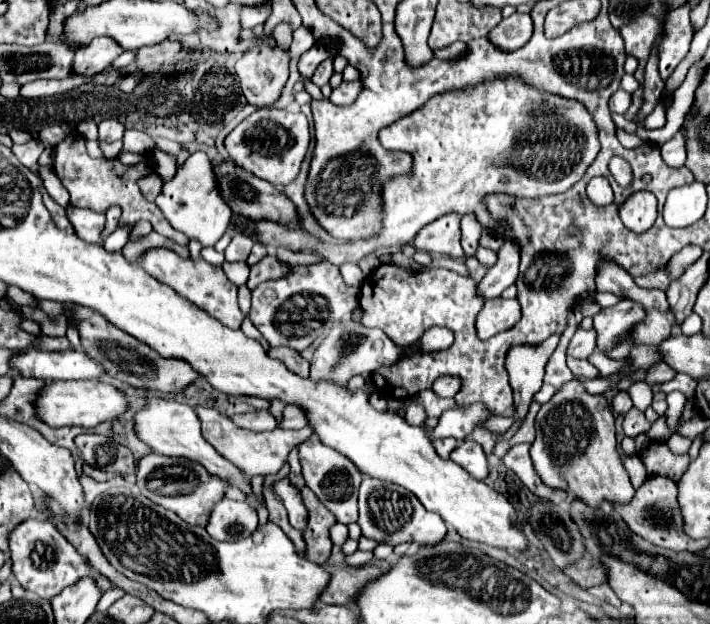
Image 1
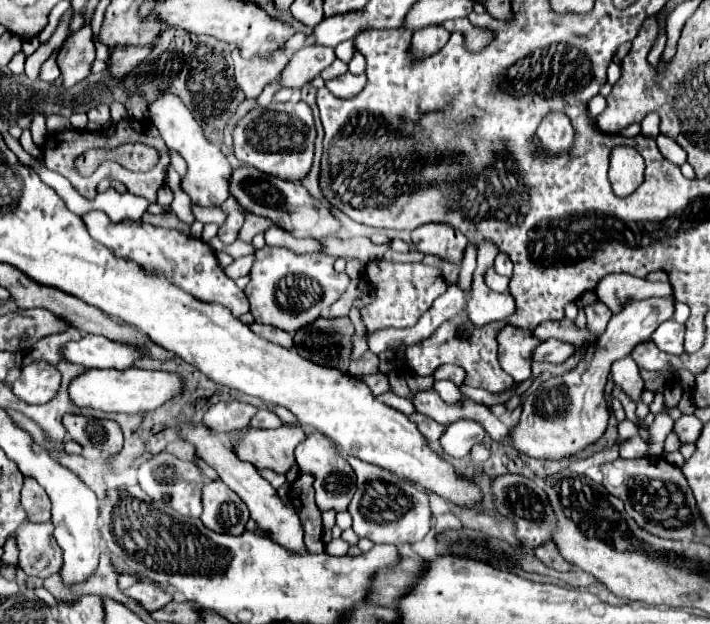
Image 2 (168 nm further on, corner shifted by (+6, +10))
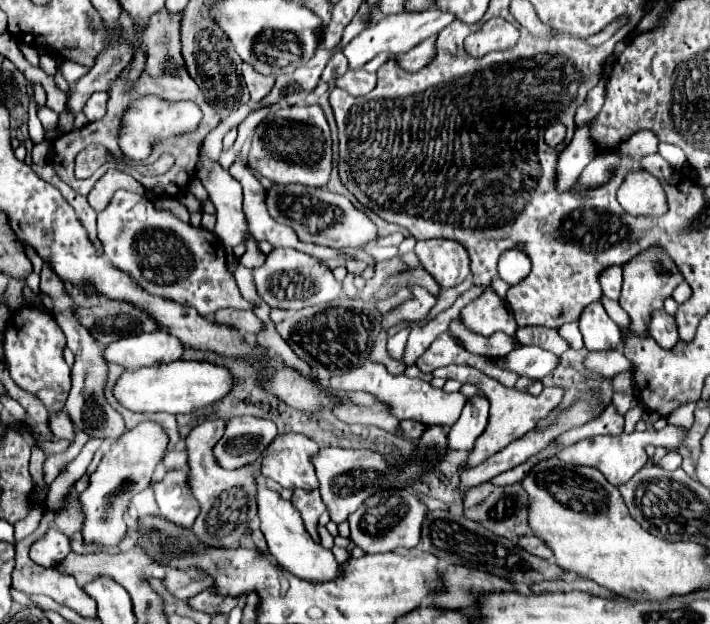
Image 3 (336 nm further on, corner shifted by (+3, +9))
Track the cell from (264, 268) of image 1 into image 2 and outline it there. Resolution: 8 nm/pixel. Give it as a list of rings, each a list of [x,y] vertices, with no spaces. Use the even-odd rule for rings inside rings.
[[[253,255],[235,259],[235,261],[225,269],[225,275],[227,275],[229,279],[239,279],[239,277],[243,277],[243,275],[247,275],[247,273],[251,271],[251,265],[253,265]]]

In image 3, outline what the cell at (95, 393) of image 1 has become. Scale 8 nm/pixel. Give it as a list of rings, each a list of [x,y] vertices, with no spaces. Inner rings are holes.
[[[176,360],[164,366],[126,370],[116,386],[114,398],[128,410],[140,414],[152,412],[168,412],[168,414],[186,414],[206,404],[214,404],[222,396],[226,396],[232,388],[232,378],[228,370],[220,366],[212,366],[208,362],[192,362],[192,360]]]

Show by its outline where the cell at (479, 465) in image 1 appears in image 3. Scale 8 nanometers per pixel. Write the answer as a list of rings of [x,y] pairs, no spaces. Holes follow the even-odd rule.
[[[474,396],[468,400],[468,404],[462,410],[462,416],[448,432],[448,448],[450,450],[472,450],[476,444],[476,438],[486,430],[488,426],[488,400]]]

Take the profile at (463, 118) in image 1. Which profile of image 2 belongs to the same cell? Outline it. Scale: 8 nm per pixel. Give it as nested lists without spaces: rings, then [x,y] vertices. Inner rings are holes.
[[[549,113],[537,129],[545,153],[559,153],[573,145],[573,127],[563,113]]]

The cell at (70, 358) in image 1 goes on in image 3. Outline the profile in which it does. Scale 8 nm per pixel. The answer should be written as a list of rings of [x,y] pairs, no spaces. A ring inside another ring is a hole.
[[[154,330],[112,342],[104,350],[104,360],[128,370],[138,370],[144,366],[158,366],[178,360],[182,352],[184,346],[180,340],[172,338],[166,330]]]

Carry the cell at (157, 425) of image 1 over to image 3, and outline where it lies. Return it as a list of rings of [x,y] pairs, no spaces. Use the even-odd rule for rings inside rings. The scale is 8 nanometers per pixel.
[[[258,484],[258,516],[260,516],[260,530],[268,542],[268,552],[284,566],[284,570],[292,572],[294,576],[310,582],[326,582],[340,574],[340,564],[334,560],[332,552],[324,546],[316,544],[310,534],[304,530],[304,522],[300,514],[296,514],[296,508],[292,508],[290,500],[284,500],[278,492],[266,488],[264,484]]]

